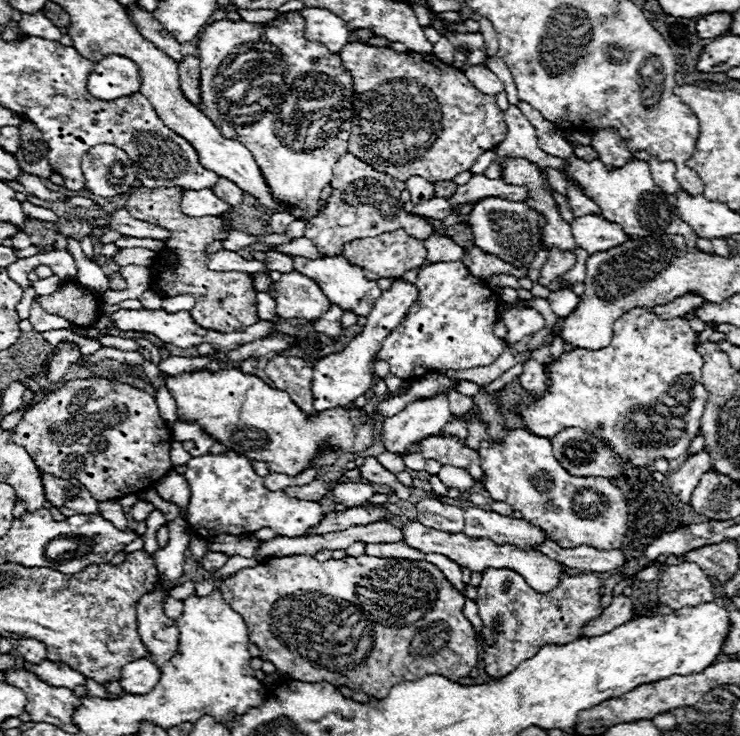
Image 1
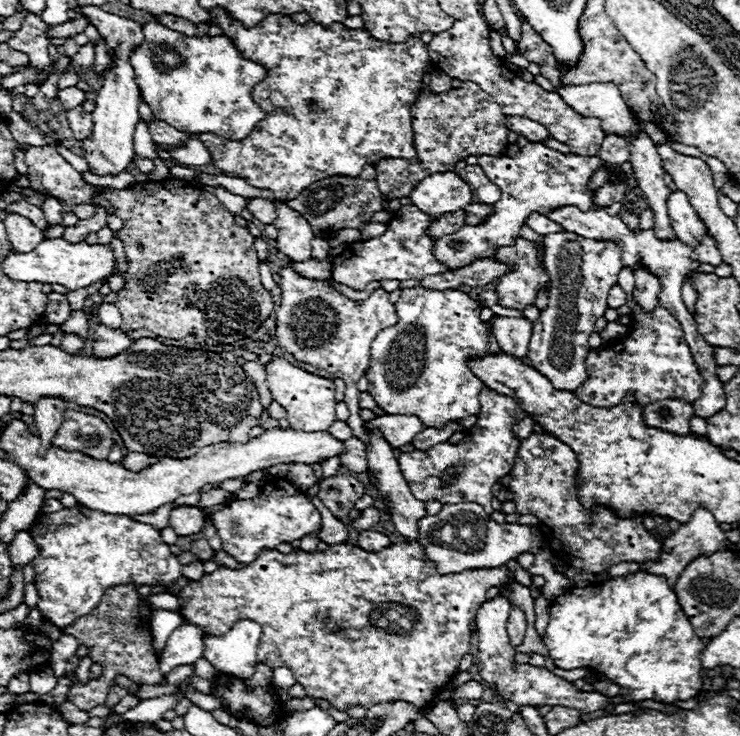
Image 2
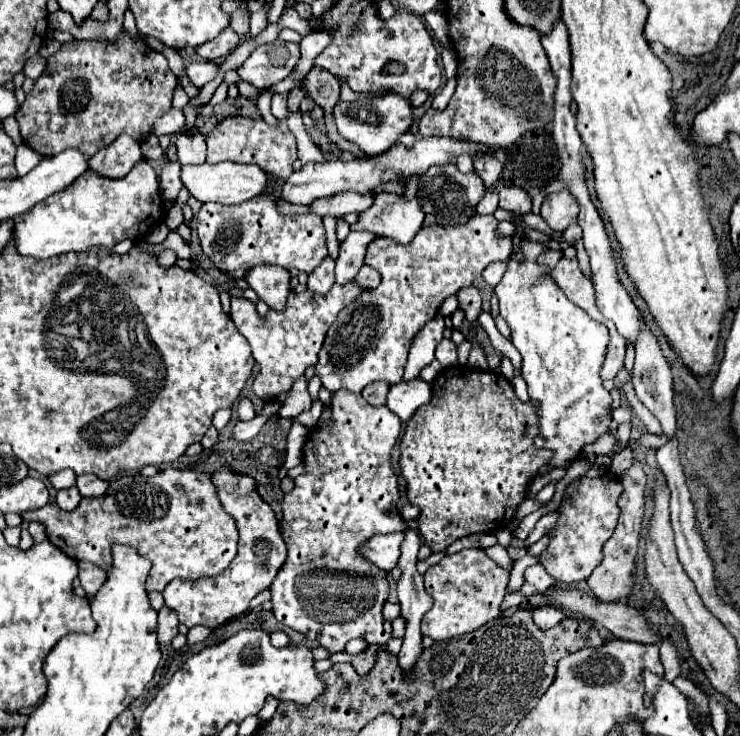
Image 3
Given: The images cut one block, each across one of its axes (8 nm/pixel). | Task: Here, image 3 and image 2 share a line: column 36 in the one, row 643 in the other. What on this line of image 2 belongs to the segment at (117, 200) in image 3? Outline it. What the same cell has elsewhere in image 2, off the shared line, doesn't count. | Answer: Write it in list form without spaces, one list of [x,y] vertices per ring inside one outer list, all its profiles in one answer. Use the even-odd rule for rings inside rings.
[[[238,620],[222,636],[204,636],[204,658],[226,676],[250,678],[258,664],[256,648],[262,626],[254,620]]]

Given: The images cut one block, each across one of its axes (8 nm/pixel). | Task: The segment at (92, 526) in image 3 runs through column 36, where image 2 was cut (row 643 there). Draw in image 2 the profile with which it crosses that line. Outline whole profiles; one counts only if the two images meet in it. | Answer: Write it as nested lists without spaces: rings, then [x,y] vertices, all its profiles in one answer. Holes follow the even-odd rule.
[[[512,606],[512,610],[510,610],[506,632],[508,632],[508,638],[510,638],[510,644],[512,644],[512,646],[522,644],[522,638],[524,638],[524,634],[526,634],[526,616],[524,616],[524,612],[522,612],[520,608],[516,608],[516,606]]]

